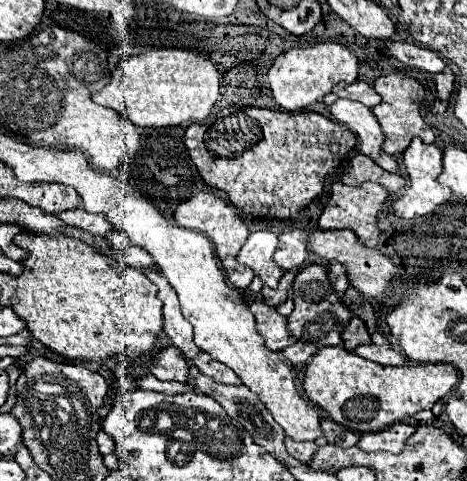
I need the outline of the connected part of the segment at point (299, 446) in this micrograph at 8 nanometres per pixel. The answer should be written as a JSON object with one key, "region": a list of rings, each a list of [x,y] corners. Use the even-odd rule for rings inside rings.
{"region":[[[285,438],[285,446],[287,446],[287,452],[291,456],[295,456],[297,460],[301,460],[303,464],[309,464],[311,454],[315,454],[315,450],[317,450],[315,442],[295,442],[291,438]]]}

